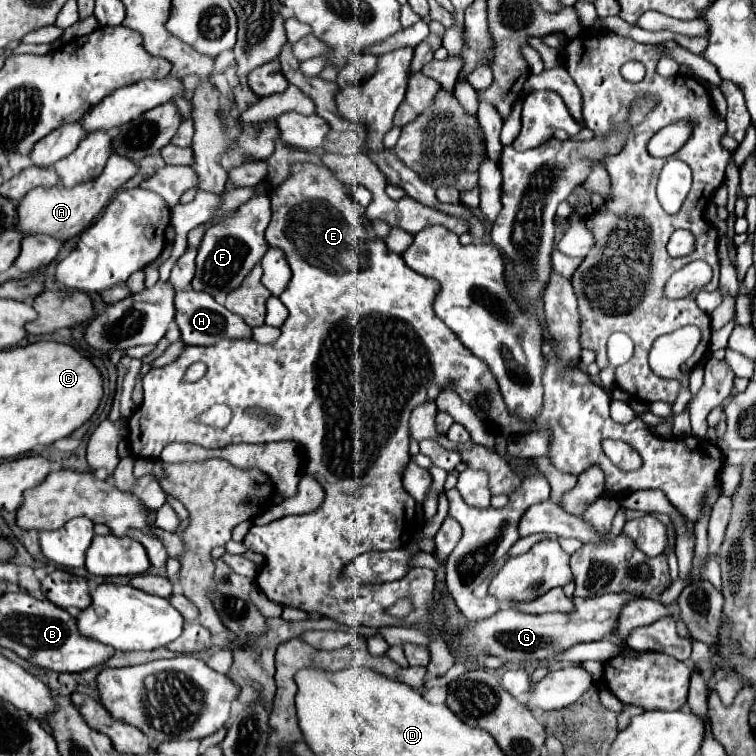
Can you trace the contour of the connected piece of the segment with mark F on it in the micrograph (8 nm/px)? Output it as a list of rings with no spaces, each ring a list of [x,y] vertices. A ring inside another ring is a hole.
[[[256,195],[248,203],[240,205],[236,217],[208,229],[198,249],[196,275],[192,279],[192,287],[198,291],[206,291],[218,303],[224,303],[226,295],[234,291],[252,271],[252,267],[264,257],[268,249],[268,243],[264,239],[268,223],[270,223],[270,197]]]

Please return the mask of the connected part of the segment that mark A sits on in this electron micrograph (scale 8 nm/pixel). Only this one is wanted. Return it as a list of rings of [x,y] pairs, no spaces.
[[[112,153],[104,171],[92,181],[84,181],[74,187],[66,187],[62,183],[58,183],[58,187],[36,187],[18,203],[18,229],[24,235],[46,233],[62,241],[72,239],[92,225],[92,221],[100,215],[100,211],[114,197],[114,193],[136,173],[138,173],[138,163],[118,153]]]

